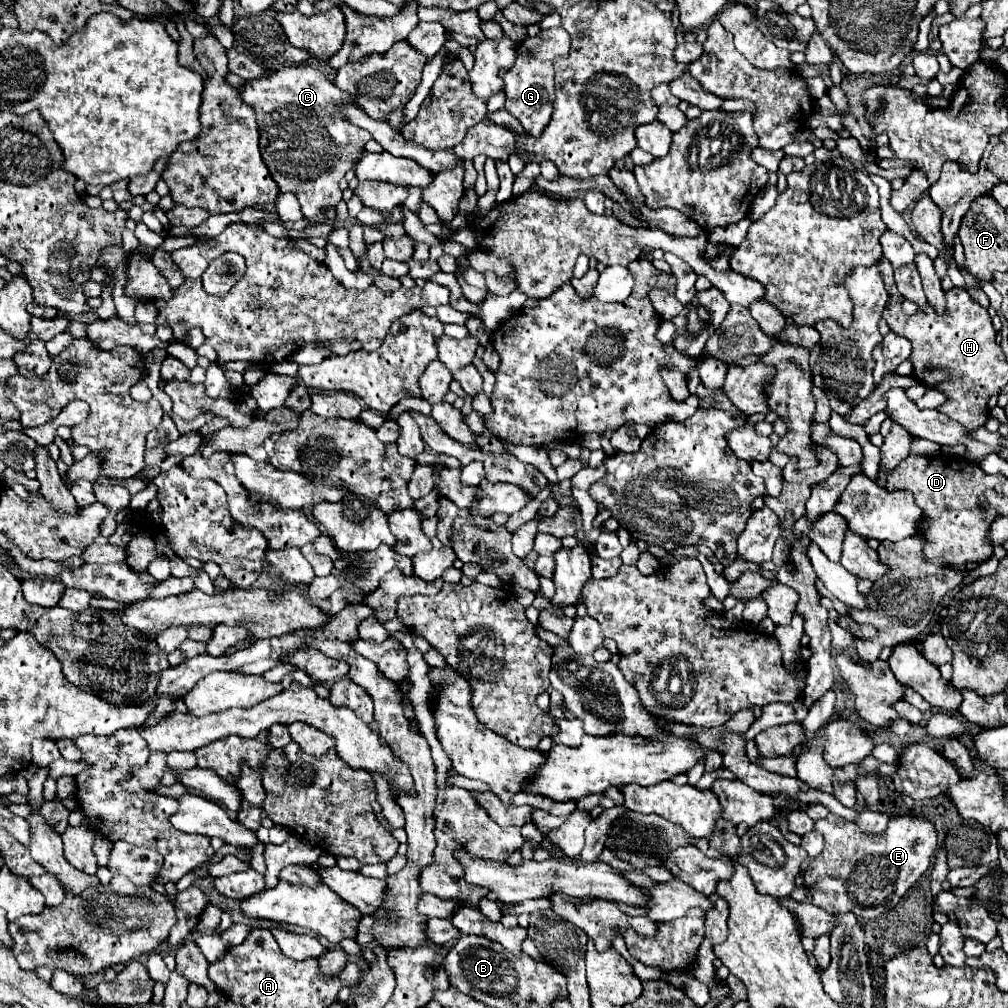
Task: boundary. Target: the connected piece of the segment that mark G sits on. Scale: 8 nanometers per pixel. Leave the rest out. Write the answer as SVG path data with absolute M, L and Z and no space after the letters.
M559 28L541 30L537 36L527 36L517 46L517 60L511 66L511 70L503 72L505 82L505 94L507 102L505 108L523 124L523 128L531 136L539 136L543 132L545 120L551 120L553 116L553 104L555 104L555 82L553 82L553 62L555 58L565 58L571 48L569 34Z

